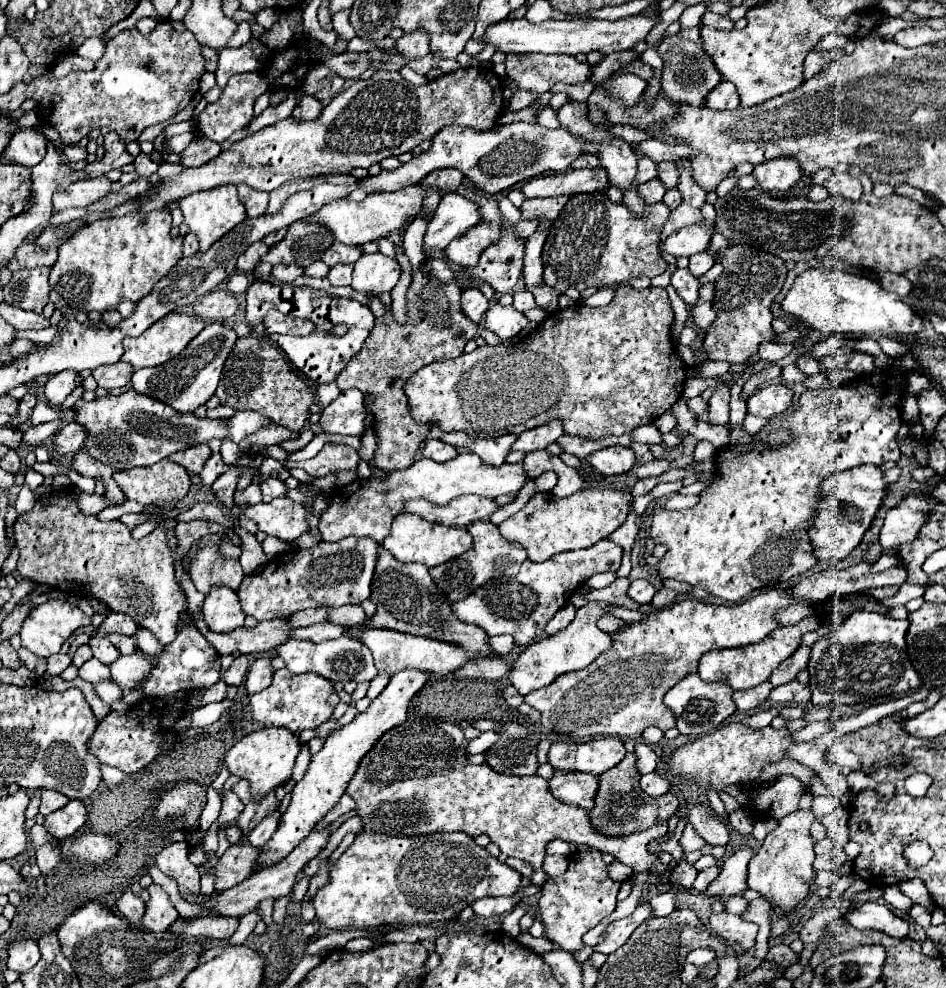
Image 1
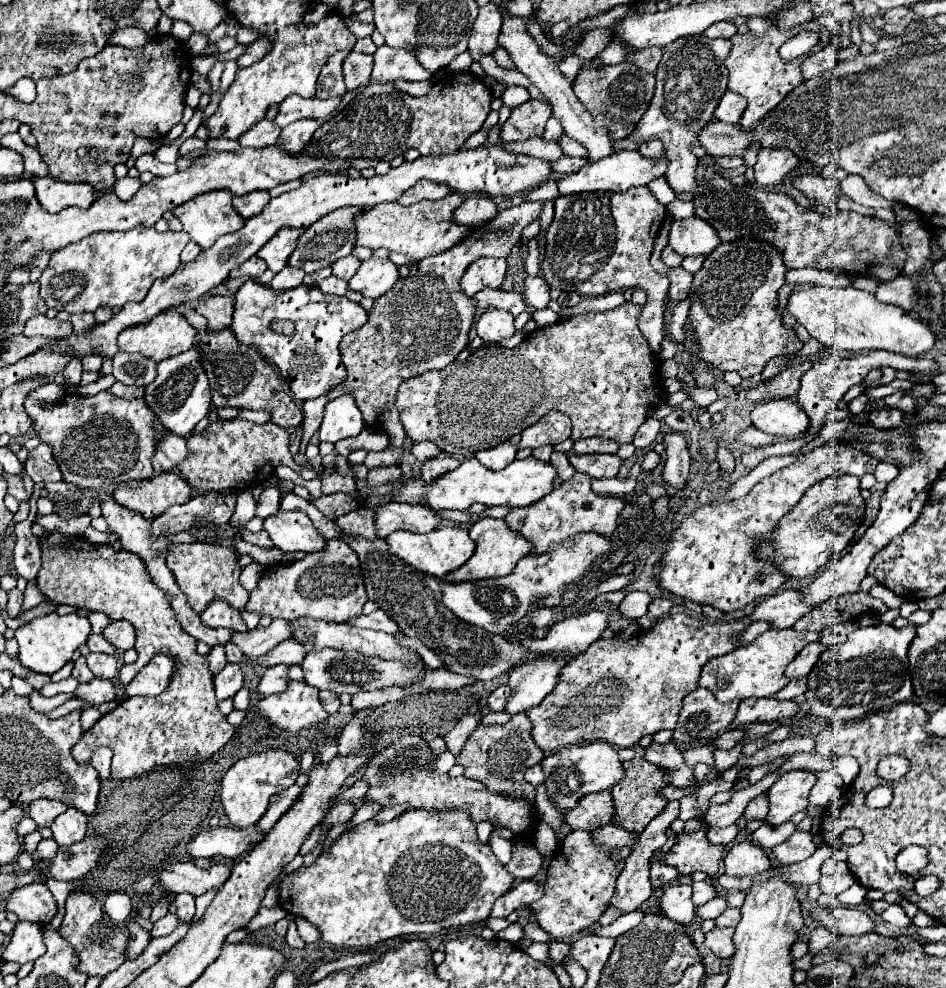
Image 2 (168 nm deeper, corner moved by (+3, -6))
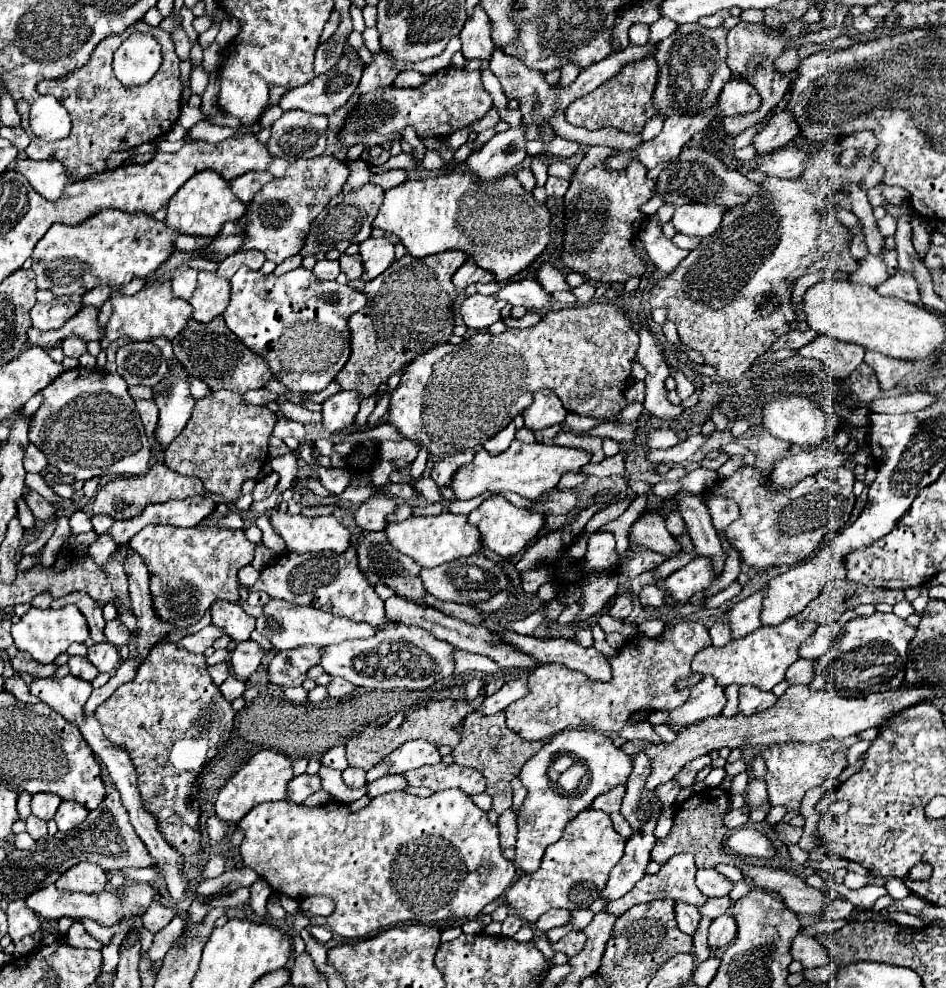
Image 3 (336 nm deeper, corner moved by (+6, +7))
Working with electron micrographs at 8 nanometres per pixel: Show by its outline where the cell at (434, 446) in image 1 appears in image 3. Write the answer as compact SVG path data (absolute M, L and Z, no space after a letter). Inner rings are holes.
M468 449L466 453L454 453L454 455L446 455L444 459L440 459L438 463L434 463L432 469L432 479L440 489L450 487L452 477L456 475L456 471L464 465L468 465L474 459L474 449Z

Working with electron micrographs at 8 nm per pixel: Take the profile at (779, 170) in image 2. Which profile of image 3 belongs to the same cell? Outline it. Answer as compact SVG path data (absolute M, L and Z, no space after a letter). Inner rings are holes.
M776 111L772 115L772 119L768 121L768 125L754 137L754 147L760 155L764 153L772 153L780 147L784 147L790 139L794 139L800 133L798 123L794 121L794 115L790 111Z

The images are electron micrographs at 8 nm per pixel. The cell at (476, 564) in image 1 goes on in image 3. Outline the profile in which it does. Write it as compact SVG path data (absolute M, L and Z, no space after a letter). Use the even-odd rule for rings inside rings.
M492 495L476 511L472 511L468 515L468 521L480 529L480 533L482 533L482 545L486 549L496 551L500 557L508 559L508 557L518 555L520 551L526 549L526 545L544 527L546 517L542 517L540 513L532 513L532 511L526 511L526 509L518 509L508 499L504 499L500 495Z

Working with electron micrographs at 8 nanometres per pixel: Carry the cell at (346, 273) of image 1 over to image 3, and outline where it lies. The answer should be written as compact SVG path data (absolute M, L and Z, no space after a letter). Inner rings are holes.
M322 259L314 265L314 275L318 279L336 279L340 275L340 263L338 261L328 261L328 259Z

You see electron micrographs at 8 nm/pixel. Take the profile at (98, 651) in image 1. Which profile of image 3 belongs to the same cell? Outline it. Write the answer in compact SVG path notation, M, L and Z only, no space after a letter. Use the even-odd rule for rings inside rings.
M96 643L88 649L88 659L98 671L110 673L118 667L118 649L110 643Z

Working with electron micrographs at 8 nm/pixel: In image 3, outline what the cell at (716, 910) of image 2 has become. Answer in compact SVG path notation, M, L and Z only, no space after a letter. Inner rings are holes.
M680 853L674 855L670 861L666 861L662 865L662 869L656 875L644 875L636 887L632 891L628 891L622 899L610 901L606 907L606 913L620 917L622 913L626 913L632 905L638 903L646 903L646 901L654 901L654 899L674 899L674 901L684 901L684 903L692 903L696 907L702 907L702 903L706 903L706 897L700 895L696 883L694 883L694 875L696 875L696 865L694 865L694 857L690 853Z

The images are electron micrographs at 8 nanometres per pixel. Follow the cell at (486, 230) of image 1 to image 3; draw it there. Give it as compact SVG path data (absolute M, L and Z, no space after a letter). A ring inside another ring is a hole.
M466 261L452 277L452 283L458 287L458 289L464 289L472 283L492 283L494 281L494 275L490 275L490 271L482 271L480 267L474 267L474 263Z

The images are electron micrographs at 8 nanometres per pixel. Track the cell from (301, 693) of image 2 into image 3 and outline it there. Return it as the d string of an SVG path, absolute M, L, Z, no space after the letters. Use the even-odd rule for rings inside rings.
M298 685L298 687L288 687L288 689L284 689L284 695L290 699L290 701L294 701L294 703L306 703L306 689L302 687L302 685Z

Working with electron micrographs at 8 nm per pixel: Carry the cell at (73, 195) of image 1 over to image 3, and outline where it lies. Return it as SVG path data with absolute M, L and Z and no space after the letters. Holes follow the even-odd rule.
M16 161L14 171L24 175L28 183L34 187L36 193L40 193L48 201L56 201L58 195L62 195L62 187L70 183L68 175L62 171L60 163L50 163L50 161Z

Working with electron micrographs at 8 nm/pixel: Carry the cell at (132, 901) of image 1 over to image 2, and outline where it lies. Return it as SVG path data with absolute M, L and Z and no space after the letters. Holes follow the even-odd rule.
M129 918L127 928L129 928L129 948L127 948L127 958L137 958L137 956L145 950L145 946L149 944L151 936L149 936L149 932L147 932L143 926L139 926L133 918Z

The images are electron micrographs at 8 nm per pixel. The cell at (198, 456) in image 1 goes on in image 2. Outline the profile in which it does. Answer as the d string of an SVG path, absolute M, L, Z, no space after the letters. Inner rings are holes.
M167 434L161 440L161 444L157 446L157 452L153 456L153 468L157 472L175 470L187 456L189 456L187 440L181 436L175 436L175 434Z

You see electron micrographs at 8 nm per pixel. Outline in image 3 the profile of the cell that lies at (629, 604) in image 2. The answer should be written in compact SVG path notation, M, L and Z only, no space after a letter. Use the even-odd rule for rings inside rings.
M620 595L620 597L616 597L616 599L614 599L612 607L608 609L608 615L610 615L610 617L614 617L614 619L624 621L624 619L630 615L630 611L632 611L630 595Z

